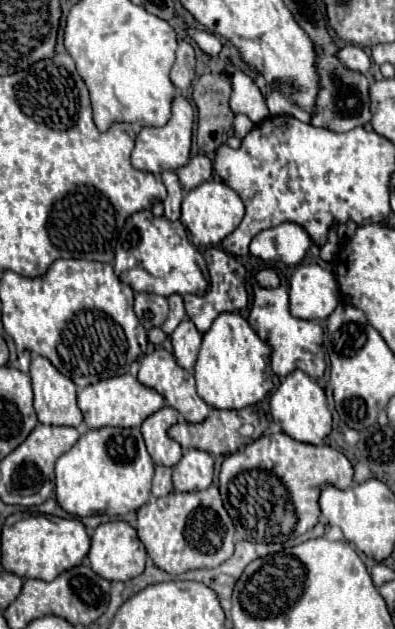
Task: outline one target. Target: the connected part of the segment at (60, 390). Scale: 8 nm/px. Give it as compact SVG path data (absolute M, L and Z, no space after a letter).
M35 356L31 360L31 380L33 380L33 394L35 394L35 412L39 422L51 426L73 426L79 428L83 424L83 412L77 408L75 398L75 384L71 378L63 376L47 358Z

